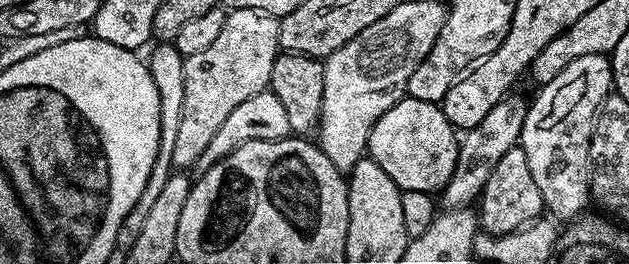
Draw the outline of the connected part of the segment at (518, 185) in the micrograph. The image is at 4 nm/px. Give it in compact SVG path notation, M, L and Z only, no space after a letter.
M517 147L502 155L490 179L486 179L486 187L478 198L479 205L478 225L489 237L516 233L533 224L545 212L542 191L538 191L538 183L534 183L534 175L530 175L530 162L524 149Z

